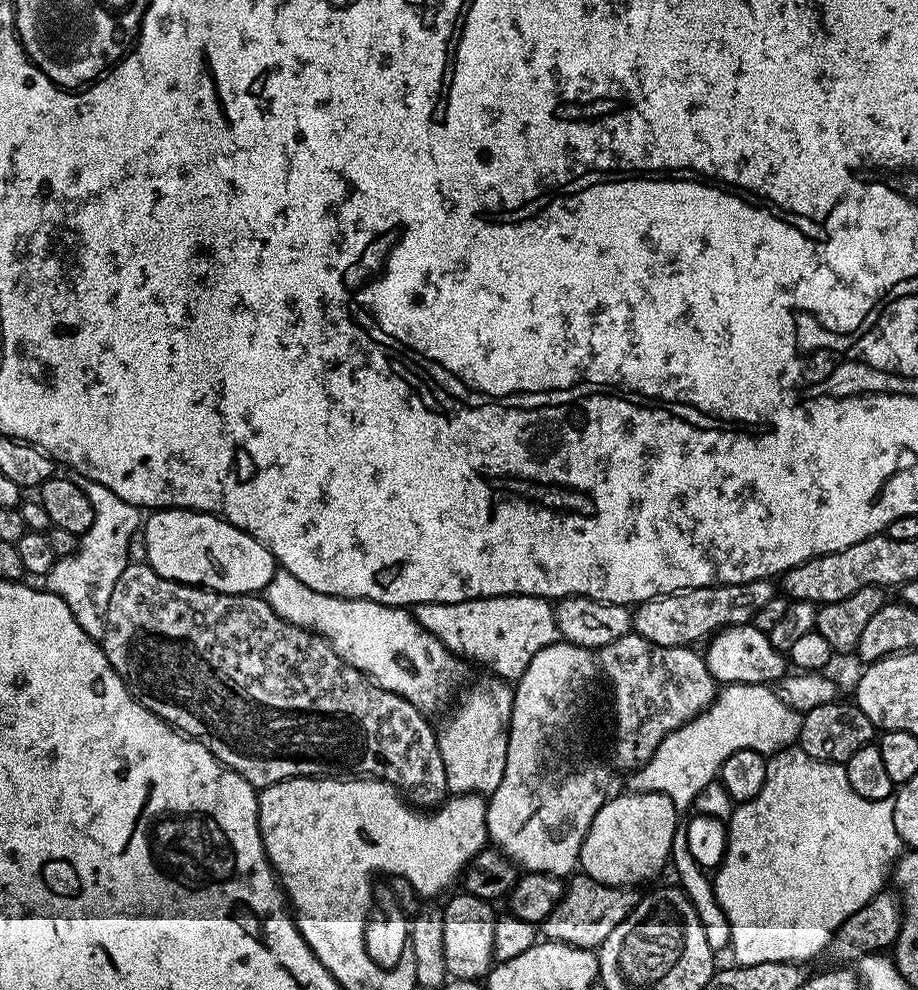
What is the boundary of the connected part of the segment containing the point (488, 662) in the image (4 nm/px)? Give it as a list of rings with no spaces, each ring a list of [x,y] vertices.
[[[491,596],[489,600],[463,600],[449,604],[426,602],[414,608],[416,621],[438,638],[453,654],[489,668],[493,677],[505,682],[522,678],[538,650],[561,639],[553,605],[542,596]]]

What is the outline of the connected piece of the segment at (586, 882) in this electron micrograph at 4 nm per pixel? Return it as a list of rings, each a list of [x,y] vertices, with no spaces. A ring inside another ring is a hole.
[[[573,875],[567,881],[564,897],[543,922],[543,939],[553,940],[559,944],[569,944],[575,948],[599,949],[600,944],[606,942],[606,938],[610,938],[610,930],[614,930],[618,922],[622,922],[632,913],[637,899],[638,892],[635,887],[612,888],[608,884],[598,883],[589,876]]]

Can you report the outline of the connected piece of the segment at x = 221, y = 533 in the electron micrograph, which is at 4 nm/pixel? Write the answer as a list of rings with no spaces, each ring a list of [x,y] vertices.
[[[162,508],[151,513],[152,516],[143,521],[144,552],[146,562],[162,578],[173,580],[179,584],[191,584],[197,588],[208,588],[211,592],[225,592],[235,596],[251,596],[263,593],[273,574],[278,571],[276,559],[250,534],[235,528],[221,516],[213,516],[211,512],[196,512],[193,508]]]

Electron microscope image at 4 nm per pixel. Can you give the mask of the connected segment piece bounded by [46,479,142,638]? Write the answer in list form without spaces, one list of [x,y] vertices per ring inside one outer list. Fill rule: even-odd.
[[[81,479],[79,481],[82,494],[90,498],[90,506],[94,506],[94,522],[90,530],[86,530],[82,537],[82,550],[73,556],[62,556],[56,565],[50,569],[46,577],[47,591],[58,594],[66,606],[70,606],[70,614],[86,630],[90,637],[97,637],[106,622],[106,610],[110,606],[110,594],[114,594],[114,582],[122,574],[124,567],[130,563],[128,539],[137,535],[142,524],[142,516],[137,505],[127,504],[118,494],[106,490],[96,480]]]

